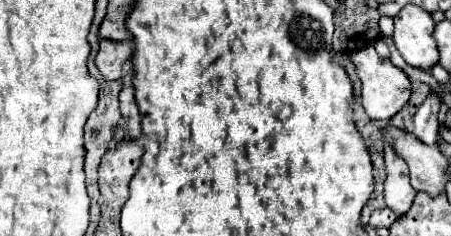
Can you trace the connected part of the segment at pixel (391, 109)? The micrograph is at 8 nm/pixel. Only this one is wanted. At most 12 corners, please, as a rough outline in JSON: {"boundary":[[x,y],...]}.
{"boundary":[[373,45],[351,55],[363,109],[389,121],[411,97],[403,69]]}

